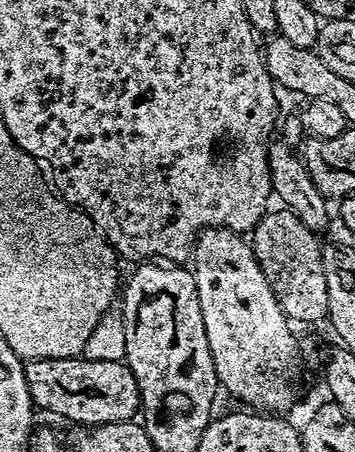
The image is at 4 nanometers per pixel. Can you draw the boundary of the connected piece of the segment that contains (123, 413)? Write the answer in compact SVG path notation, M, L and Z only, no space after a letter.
M80 356L71 359L33 359L24 365L34 405L63 418L83 422L82 425L94 426L132 419L140 407L141 395L134 372L122 360Z

